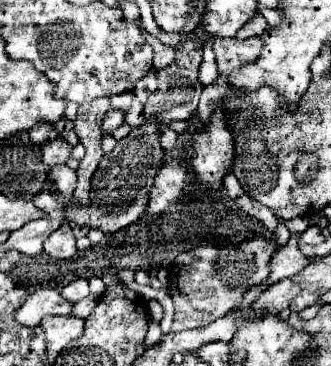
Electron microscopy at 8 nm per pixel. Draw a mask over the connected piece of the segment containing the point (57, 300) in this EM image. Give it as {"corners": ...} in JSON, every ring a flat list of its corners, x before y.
{"corners":[[38,289,18,309,16,321,26,327,34,327,34,325,40,325,42,317,46,317,46,315,62,315,62,317,74,315,72,309,74,309,74,305,70,301,66,301,58,291]]}

